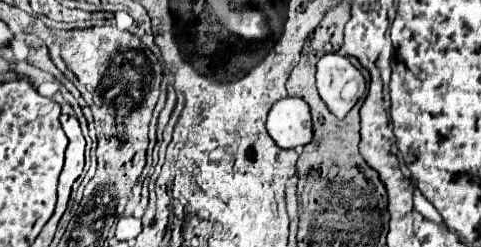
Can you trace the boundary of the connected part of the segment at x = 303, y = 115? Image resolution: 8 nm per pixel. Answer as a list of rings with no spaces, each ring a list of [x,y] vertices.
[[[283,98],[275,102],[267,116],[267,132],[279,148],[297,148],[313,140],[309,106],[301,98]]]

